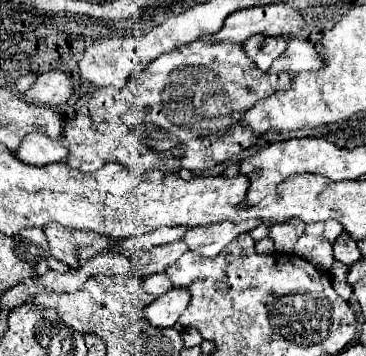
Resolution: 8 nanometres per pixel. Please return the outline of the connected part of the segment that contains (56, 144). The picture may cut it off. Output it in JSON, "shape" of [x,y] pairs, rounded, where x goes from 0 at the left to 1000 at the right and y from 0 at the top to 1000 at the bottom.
{"shape":[[[109,374],[71,379],[60,390],[60,407],[44,435],[49,435],[49,447],[60,447],[77,463],[131,463],[131,458],[180,452],[180,441],[186,441],[180,413],[169,407],[169,396],[158,385],[142,390],[131,379],[109,379]]]}

